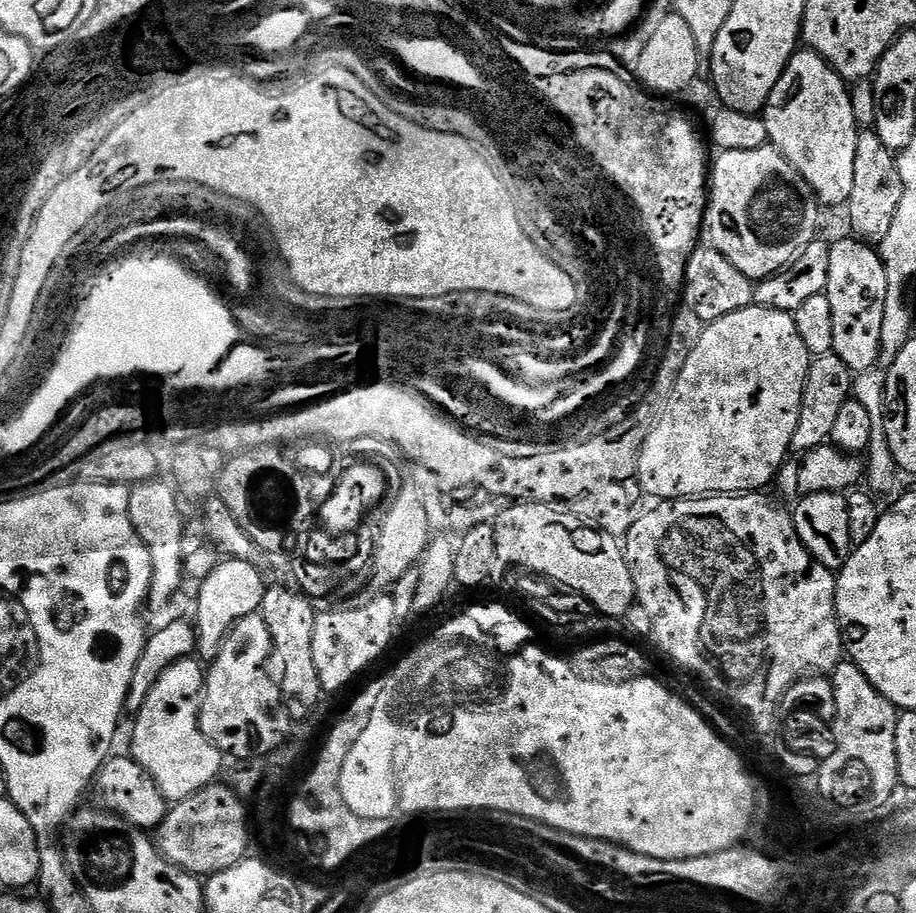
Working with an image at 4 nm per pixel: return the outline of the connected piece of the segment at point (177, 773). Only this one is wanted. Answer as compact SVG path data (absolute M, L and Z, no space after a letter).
M187 658L174 662L153 684L149 696L140 712L135 713L136 725L132 728L132 749L130 755L154 778L158 790L169 802L179 802L200 792L217 779L220 772L222 753L204 737L200 728L200 706L204 699L206 668L199 659Z

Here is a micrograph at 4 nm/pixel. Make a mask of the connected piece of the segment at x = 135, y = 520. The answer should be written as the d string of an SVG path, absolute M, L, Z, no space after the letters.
M153 478L142 484L135 485L130 491L130 522L136 527L136 532L144 539L144 545L150 550L152 562L152 584L148 587L148 600L151 603L164 604L180 588L180 583L185 583L184 557L186 555L186 541L184 538L185 520L178 514L175 496L177 490L169 481Z

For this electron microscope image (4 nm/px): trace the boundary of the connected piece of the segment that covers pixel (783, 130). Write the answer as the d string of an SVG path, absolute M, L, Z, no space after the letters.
M798 50L782 78L778 78L778 86L774 86L762 109L762 119L768 131L767 143L798 170L817 197L825 205L843 205L850 190L854 190L854 154L858 146L858 125L845 80L816 52Z

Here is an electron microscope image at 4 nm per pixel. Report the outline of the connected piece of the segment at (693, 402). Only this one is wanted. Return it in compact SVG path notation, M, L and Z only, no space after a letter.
M753 306L738 310L734 314L726 314L726 318L718 318L712 324L707 325L702 338L698 338L698 346L690 350L690 358L686 358L686 366L682 366L678 374L678 382L673 388L672 396L666 401L668 409L665 412L663 409L662 415L655 421L652 431L648 433L646 442L642 446L638 462L641 489L647 495L649 492L650 495L657 496L655 499L660 502L717 494L759 492L767 489L769 487L767 484L777 479L780 469L784 467L792 452L794 429L798 427L798 414L802 410L802 390L806 386L806 374L812 365L812 357L806 350L806 345L802 343L802 337L798 334L798 326L794 326L791 312Z

